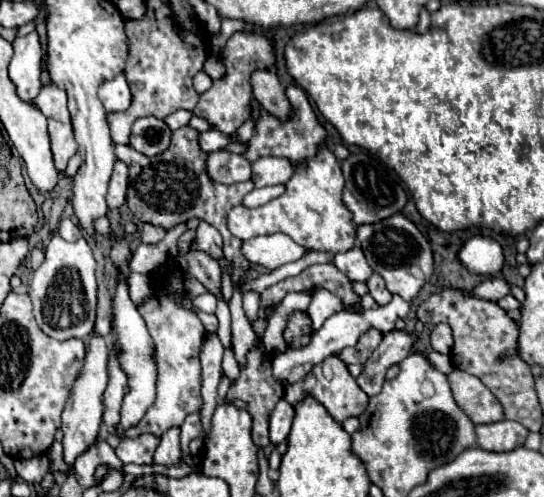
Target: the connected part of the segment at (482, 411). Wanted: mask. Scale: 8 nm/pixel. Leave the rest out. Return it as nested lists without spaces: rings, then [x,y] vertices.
[[[454,369],[448,375],[448,383],[452,389],[452,395],[460,409],[470,417],[474,425],[480,423],[496,423],[504,419],[500,401],[492,395],[492,391],[474,375]]]

